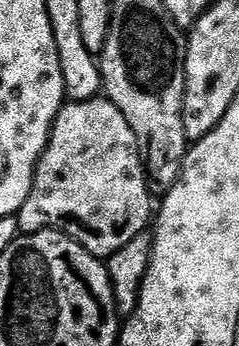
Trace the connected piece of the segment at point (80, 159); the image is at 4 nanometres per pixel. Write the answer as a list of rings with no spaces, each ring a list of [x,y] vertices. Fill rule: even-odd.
[[[94,98],[80,103],[66,103],[62,110],[55,116],[55,125],[51,127],[51,137],[47,139],[47,145],[43,151],[43,156],[39,160],[38,166],[35,168],[35,177],[33,178],[33,186],[29,198],[25,202],[25,206],[21,206],[21,210],[17,213],[17,221],[19,220],[19,232],[30,234],[33,232],[62,232],[64,237],[76,240],[85,251],[91,256],[102,256],[108,258],[115,252],[121,250],[126,244],[129,244],[138,235],[146,233],[149,225],[153,220],[153,204],[151,208],[151,194],[149,189],[148,177],[145,175],[144,165],[139,164],[141,152],[134,142],[133,136],[127,132],[123,122],[119,121],[118,113],[114,113],[113,106],[106,98]]]

